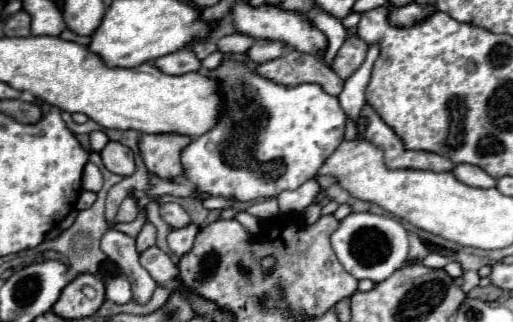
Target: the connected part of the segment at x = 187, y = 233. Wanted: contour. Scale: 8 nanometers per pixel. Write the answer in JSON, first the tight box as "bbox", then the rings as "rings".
{"bbox":[167,225,199,259],"rings":[[[189,225],[185,229],[173,229],[167,237],[167,243],[169,243],[173,255],[177,255],[181,259],[185,253],[189,253],[191,247],[193,247],[197,231],[199,231],[197,225]]]}

